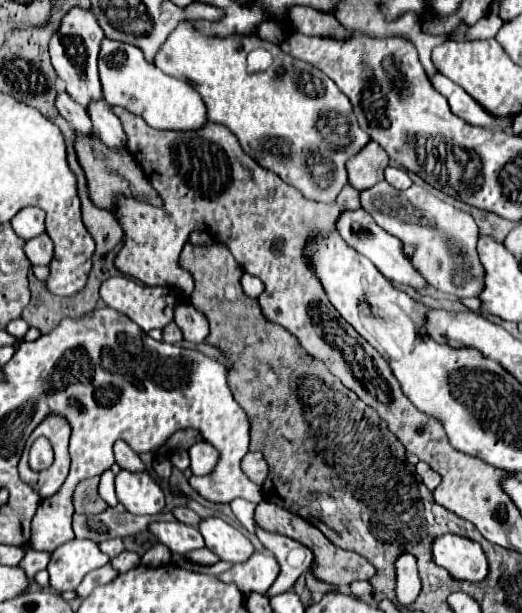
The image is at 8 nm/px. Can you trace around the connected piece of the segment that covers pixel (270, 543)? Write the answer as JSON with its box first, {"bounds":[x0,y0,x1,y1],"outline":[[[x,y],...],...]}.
{"bounds":[256,529,314,597],"outline":[[[256,529],[258,539],[262,541],[262,545],[274,553],[274,557],[280,563],[280,575],[274,581],[274,585],[268,591],[268,597],[282,593],[282,591],[290,591],[294,581],[304,573],[310,571],[314,565],[314,553],[308,551],[308,547],[304,547],[302,543],[284,537],[284,535],[276,535],[276,533],[268,533],[264,529]]]}

